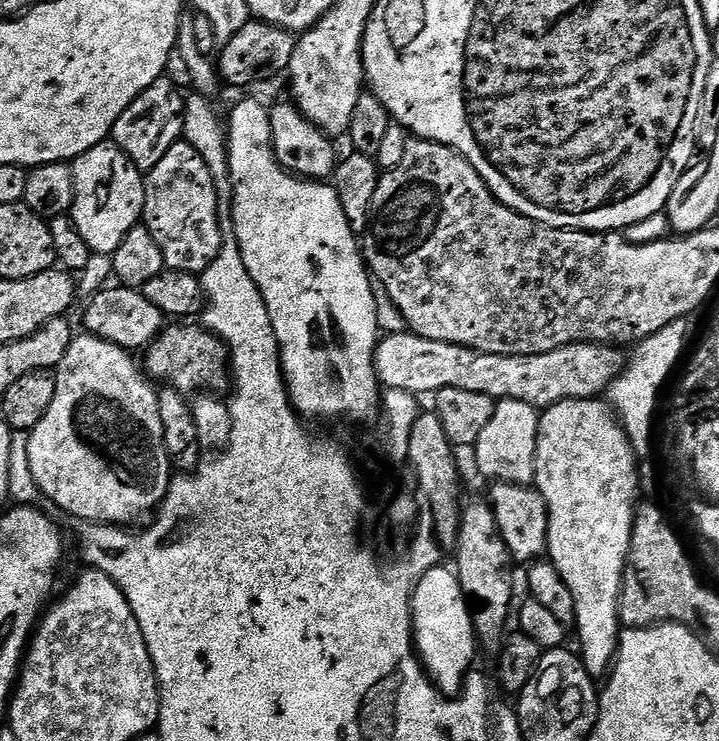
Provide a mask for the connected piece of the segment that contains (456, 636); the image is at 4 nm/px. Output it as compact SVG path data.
M444 567L431 568L421 580L416 581L416 591L412 593L412 631L424 671L444 695L455 698L460 695L464 679L473 667L478 641L462 586L455 571Z

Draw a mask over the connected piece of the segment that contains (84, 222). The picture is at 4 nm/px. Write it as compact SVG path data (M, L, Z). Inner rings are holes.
M111 142L94 146L86 154L76 157L71 165L74 178L74 202L70 213L78 234L97 257L111 257L122 246L122 238L130 234L144 214L145 177L126 158L124 151Z

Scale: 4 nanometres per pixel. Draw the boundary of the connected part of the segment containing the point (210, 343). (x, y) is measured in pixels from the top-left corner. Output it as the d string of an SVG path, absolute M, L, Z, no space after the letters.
M172 322L148 345L143 353L142 368L153 381L185 394L199 394L215 389L215 384L226 380L226 349L217 336L207 328L187 328L187 323Z

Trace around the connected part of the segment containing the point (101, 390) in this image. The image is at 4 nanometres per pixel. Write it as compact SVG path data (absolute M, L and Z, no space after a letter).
M80 334L73 339L71 346L66 350L59 368L55 369L56 385L54 386L54 402L50 402L50 410L42 414L42 422L34 426L28 433L28 453L30 454L30 470L34 470L34 482L44 491L44 499L56 503L61 513L67 514L77 520L91 520L94 524L115 524L128 526L139 516L147 512L155 513L164 501L168 492L168 485L174 479L174 469L171 460L168 459L168 451L162 438L162 418L158 418L157 389L153 381L142 371L141 365L131 360L125 349L119 348L105 340L99 340L96 336Z

